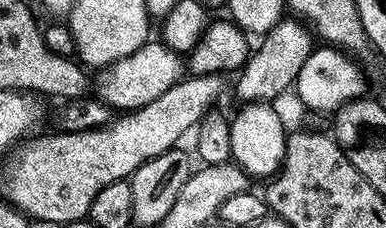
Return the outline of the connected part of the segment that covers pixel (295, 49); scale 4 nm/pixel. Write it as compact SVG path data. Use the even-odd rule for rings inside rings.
M283 19L270 28L269 33L261 38L262 46L253 50L237 74L239 102L258 103L263 99L274 99L270 97L280 96L289 85L291 88L298 80L300 67L304 67L312 52L310 35L312 37L311 30L298 19Z

